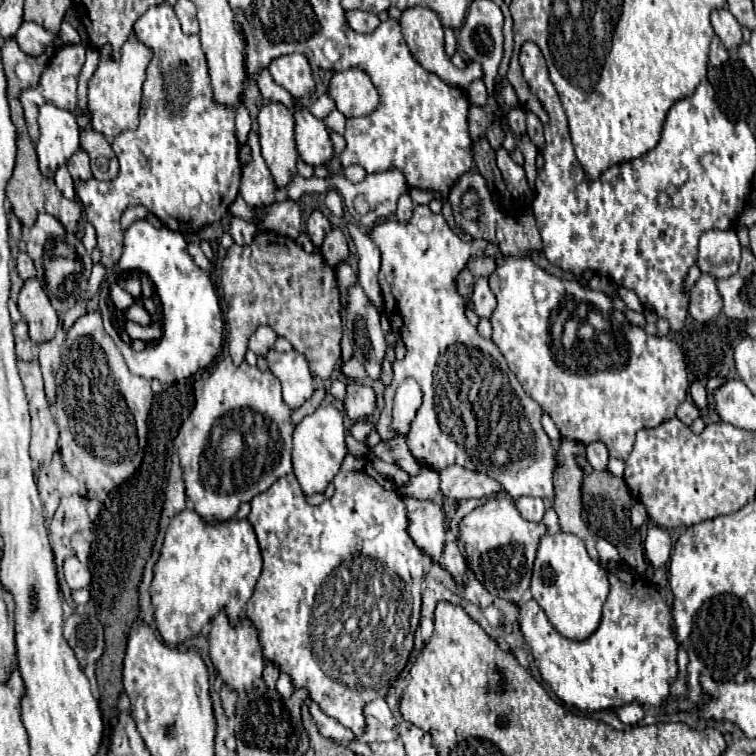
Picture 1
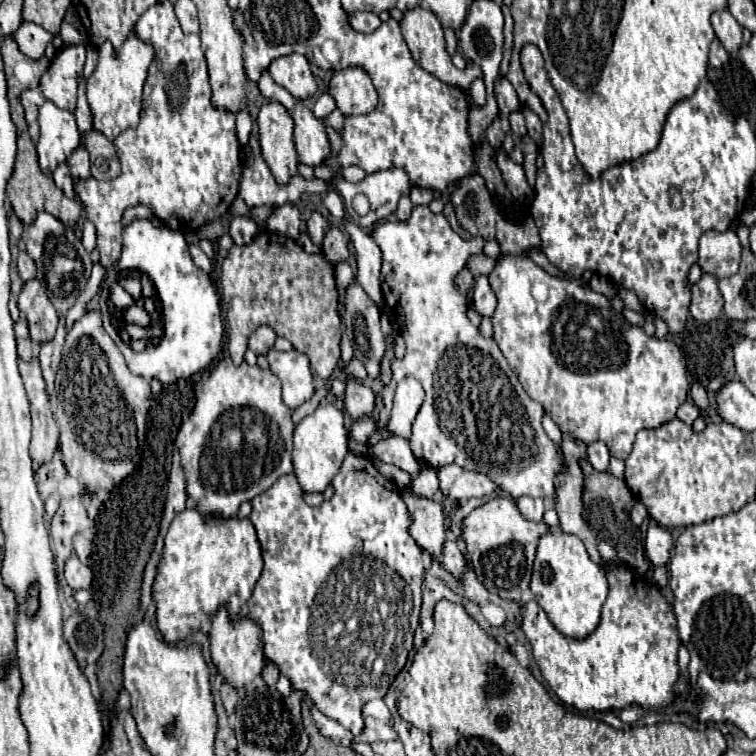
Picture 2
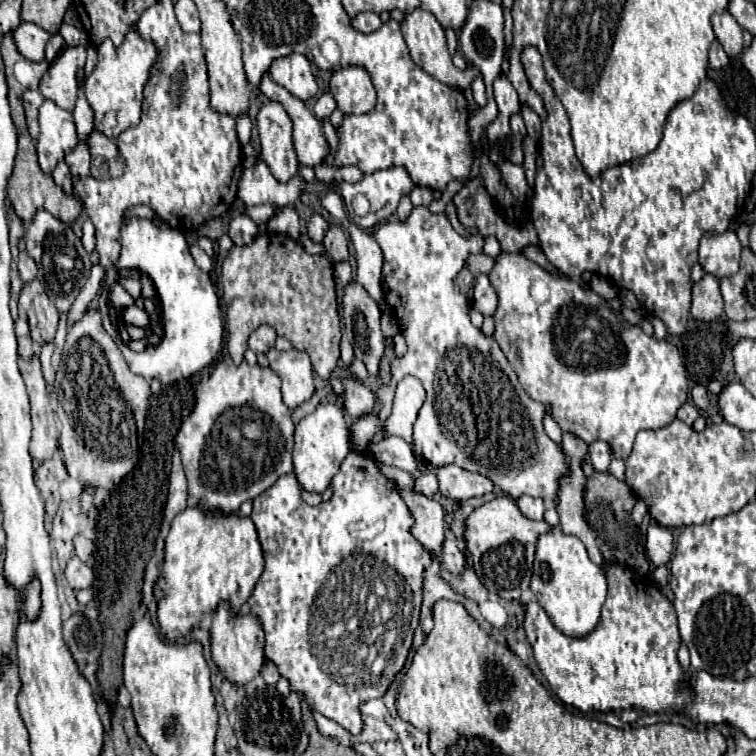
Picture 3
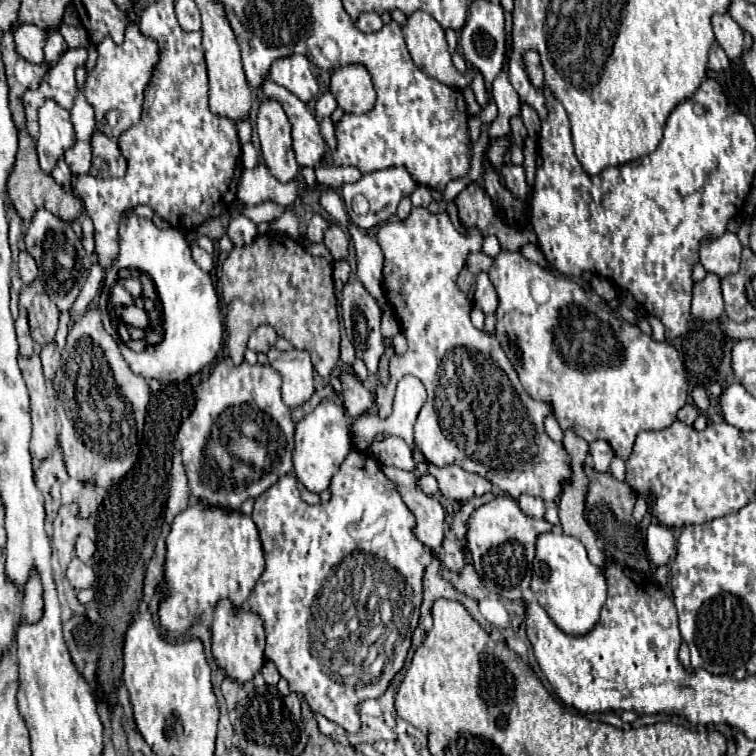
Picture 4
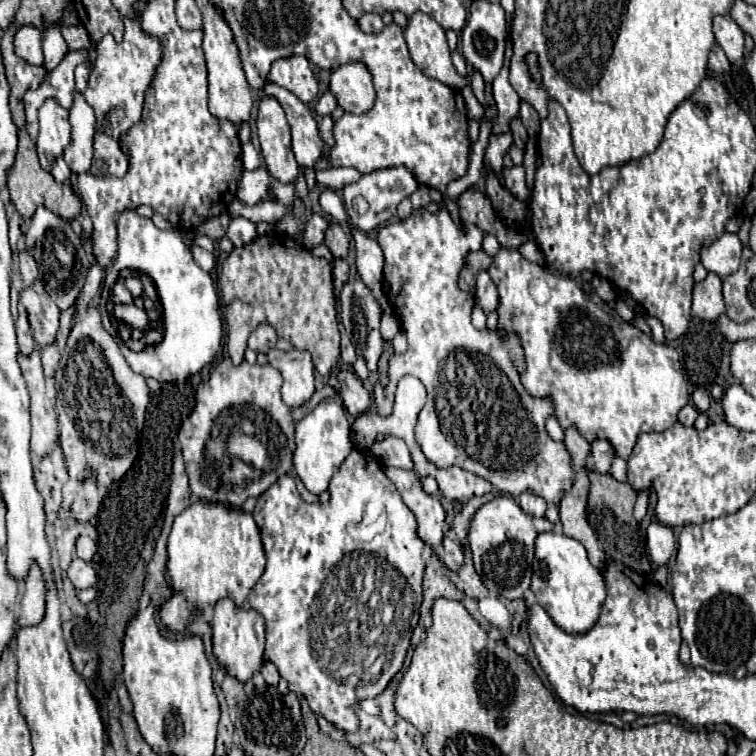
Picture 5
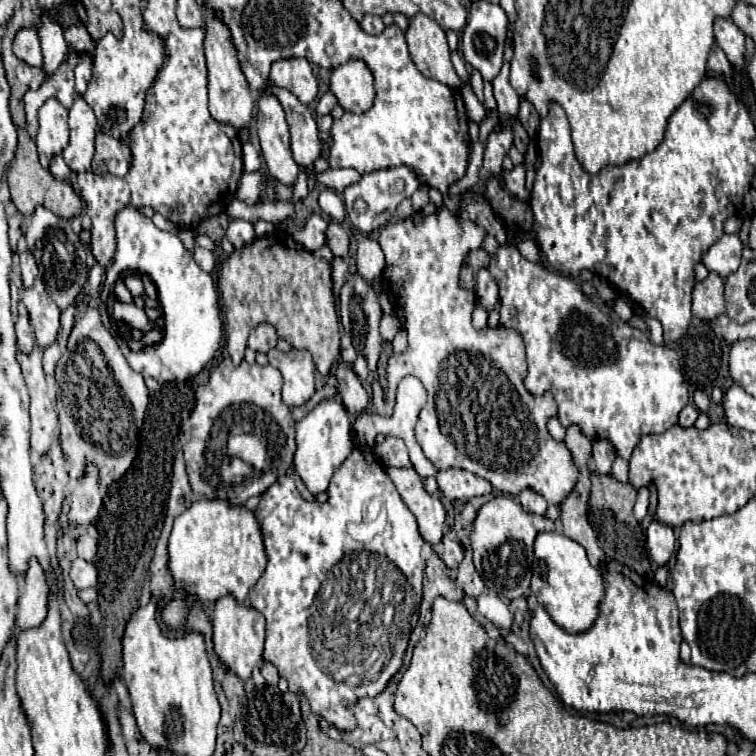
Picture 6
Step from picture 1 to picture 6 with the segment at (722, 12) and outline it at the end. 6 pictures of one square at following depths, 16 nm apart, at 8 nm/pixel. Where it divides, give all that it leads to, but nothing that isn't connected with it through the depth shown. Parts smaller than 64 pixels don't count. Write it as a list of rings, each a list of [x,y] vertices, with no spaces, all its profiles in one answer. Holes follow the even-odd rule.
[[[732,18],[714,20],[716,44],[726,52],[730,64],[744,66],[744,32],[732,22]]]

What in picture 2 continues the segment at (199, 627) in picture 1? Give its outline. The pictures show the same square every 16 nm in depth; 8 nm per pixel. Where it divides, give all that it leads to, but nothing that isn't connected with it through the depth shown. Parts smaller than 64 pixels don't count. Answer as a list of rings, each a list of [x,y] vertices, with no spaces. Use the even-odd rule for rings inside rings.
[[[196,508],[180,512],[168,528],[152,584],[156,624],[164,640],[176,644],[202,630],[206,620],[222,606],[228,608],[230,620],[236,620],[252,596],[262,564],[262,550],[250,520],[206,520]]]

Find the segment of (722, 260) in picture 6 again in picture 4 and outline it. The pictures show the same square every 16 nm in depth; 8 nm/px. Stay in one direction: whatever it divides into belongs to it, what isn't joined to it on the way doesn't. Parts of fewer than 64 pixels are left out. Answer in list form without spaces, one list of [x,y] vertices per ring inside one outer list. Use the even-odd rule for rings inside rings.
[[[724,232],[720,238],[704,240],[700,246],[700,264],[706,272],[716,274],[718,278],[738,272],[742,244],[734,232]]]

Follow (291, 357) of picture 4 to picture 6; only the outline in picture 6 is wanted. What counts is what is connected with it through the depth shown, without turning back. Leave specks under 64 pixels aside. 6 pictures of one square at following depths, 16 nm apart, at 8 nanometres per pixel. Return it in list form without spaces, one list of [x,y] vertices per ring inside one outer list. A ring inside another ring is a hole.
[[[272,348],[268,352],[268,360],[274,368],[280,370],[284,378],[282,386],[282,400],[290,406],[302,406],[310,396],[314,394],[314,362],[308,350],[296,350],[292,348],[290,352],[280,352]]]

